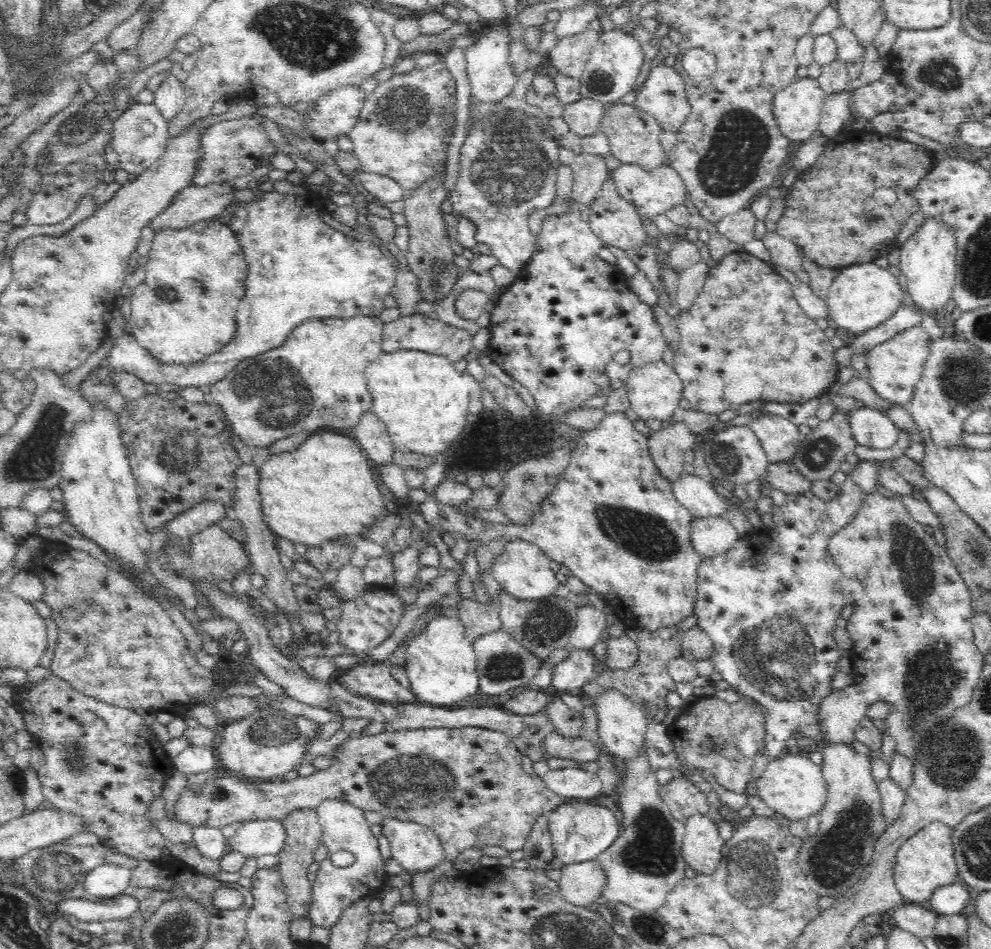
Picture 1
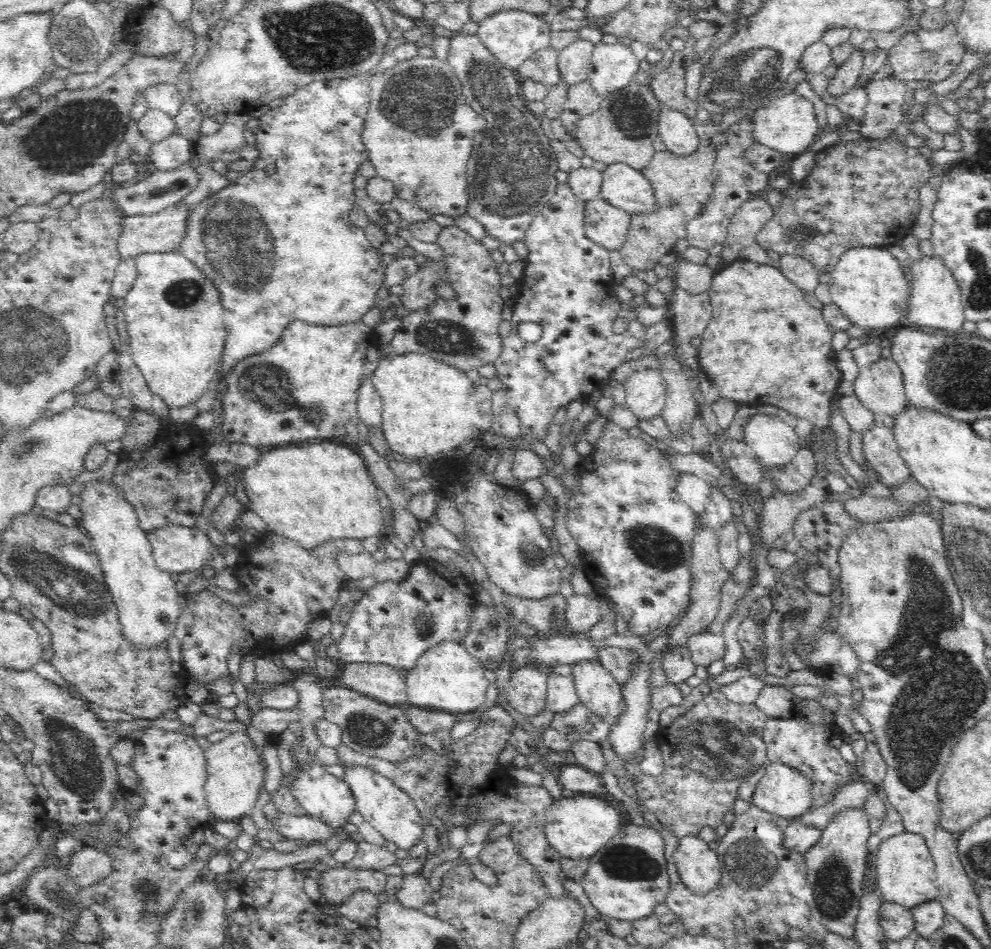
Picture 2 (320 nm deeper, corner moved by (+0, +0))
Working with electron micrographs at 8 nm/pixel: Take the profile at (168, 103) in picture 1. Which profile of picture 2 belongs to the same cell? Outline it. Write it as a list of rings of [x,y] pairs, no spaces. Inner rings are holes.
[[[177,131],[160,142],[153,142],[148,155],[156,170],[178,168],[191,158],[190,144],[190,140]]]

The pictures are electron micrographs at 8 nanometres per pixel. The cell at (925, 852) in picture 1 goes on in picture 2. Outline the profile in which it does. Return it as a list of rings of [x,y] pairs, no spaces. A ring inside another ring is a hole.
[[[905,831],[884,840],[877,851],[878,887],[882,891],[882,900],[913,909],[937,898],[939,890],[935,861],[926,840],[920,834]]]

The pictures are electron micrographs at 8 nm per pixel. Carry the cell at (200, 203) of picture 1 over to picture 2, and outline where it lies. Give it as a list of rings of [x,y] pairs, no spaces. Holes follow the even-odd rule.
[[[184,201],[177,202],[174,206],[169,206],[164,210],[154,214],[143,214],[127,216],[124,218],[124,230],[118,240],[118,249],[122,258],[136,258],[145,252],[166,252],[174,251],[176,246],[184,240],[188,234],[188,218],[190,218],[191,205]]]

